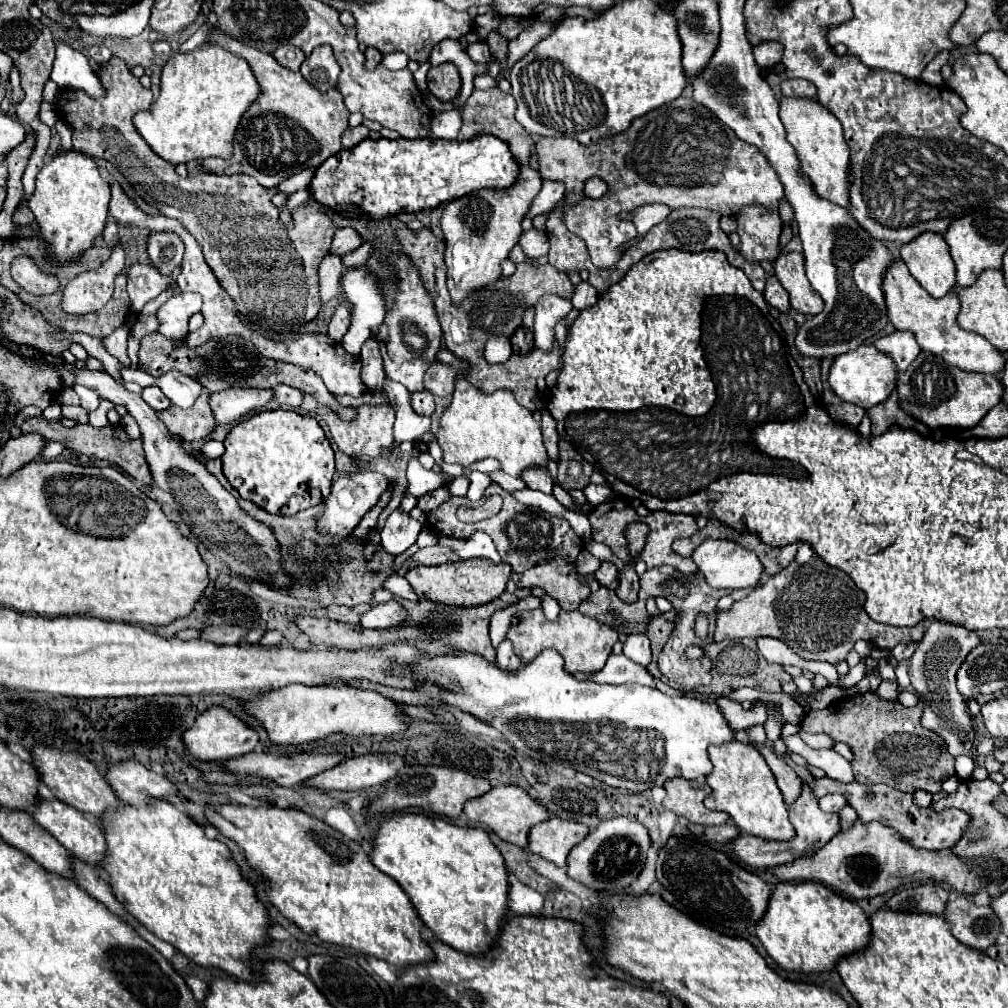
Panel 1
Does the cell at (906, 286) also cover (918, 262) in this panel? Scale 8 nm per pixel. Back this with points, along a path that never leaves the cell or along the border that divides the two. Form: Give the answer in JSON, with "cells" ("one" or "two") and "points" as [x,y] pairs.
{"cells":"two","points":[[898,255],[907,265],[911,276],[931,296],[934,296],[936,299],[942,298],[954,289]]}

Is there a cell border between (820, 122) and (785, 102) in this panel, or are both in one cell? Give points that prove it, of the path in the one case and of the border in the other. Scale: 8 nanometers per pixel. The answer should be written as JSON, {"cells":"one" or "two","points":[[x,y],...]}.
{"cells":"one","points":[[816,116]]}

